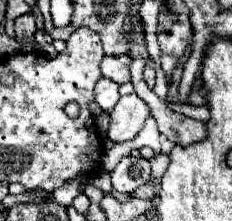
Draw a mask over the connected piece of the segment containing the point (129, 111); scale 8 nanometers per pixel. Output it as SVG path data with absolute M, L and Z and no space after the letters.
M133 92L119 98L119 104L109 112L111 124L109 124L109 138L113 142L127 142L133 140L139 130L145 126L145 120L151 116L149 106Z

